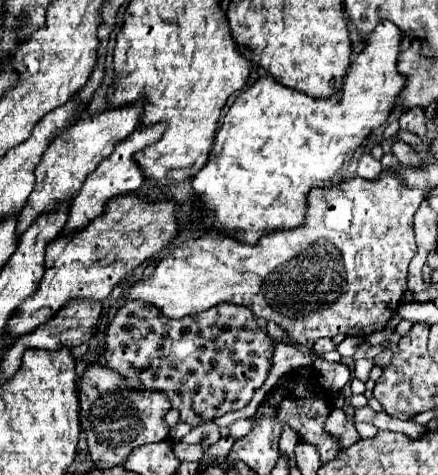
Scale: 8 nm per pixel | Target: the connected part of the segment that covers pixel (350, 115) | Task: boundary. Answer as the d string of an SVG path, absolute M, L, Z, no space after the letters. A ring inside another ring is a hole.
M380 21L374 33L370 33L366 49L350 65L340 95L332 95L330 99L306 97L296 89L280 85L270 75L244 89L228 109L222 127L216 133L210 161L192 181L194 195L200 199L204 211L212 219L212 227L242 243L254 245L270 231L294 229L302 225L306 213L306 195L310 189L336 183L334 179L338 177L342 165L354 155L370 131L388 119L392 107L396 105L406 81L396 69L400 43L402 31L392 21Z

